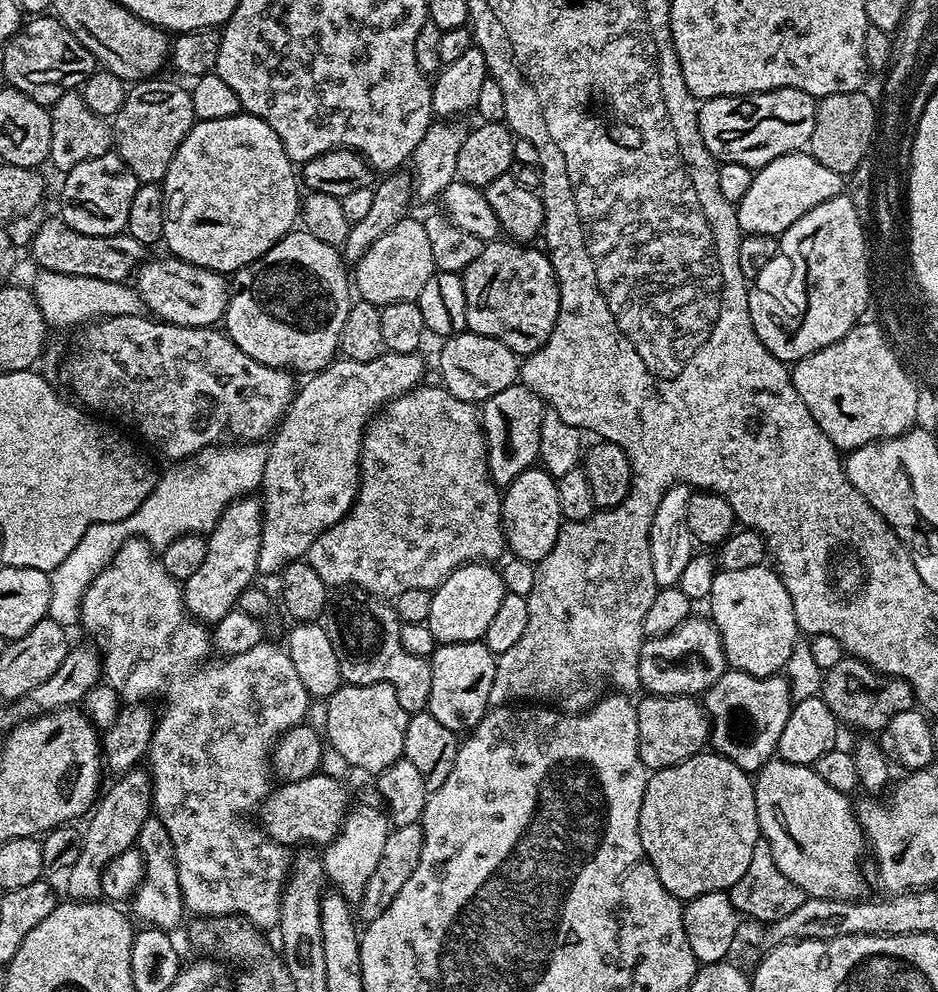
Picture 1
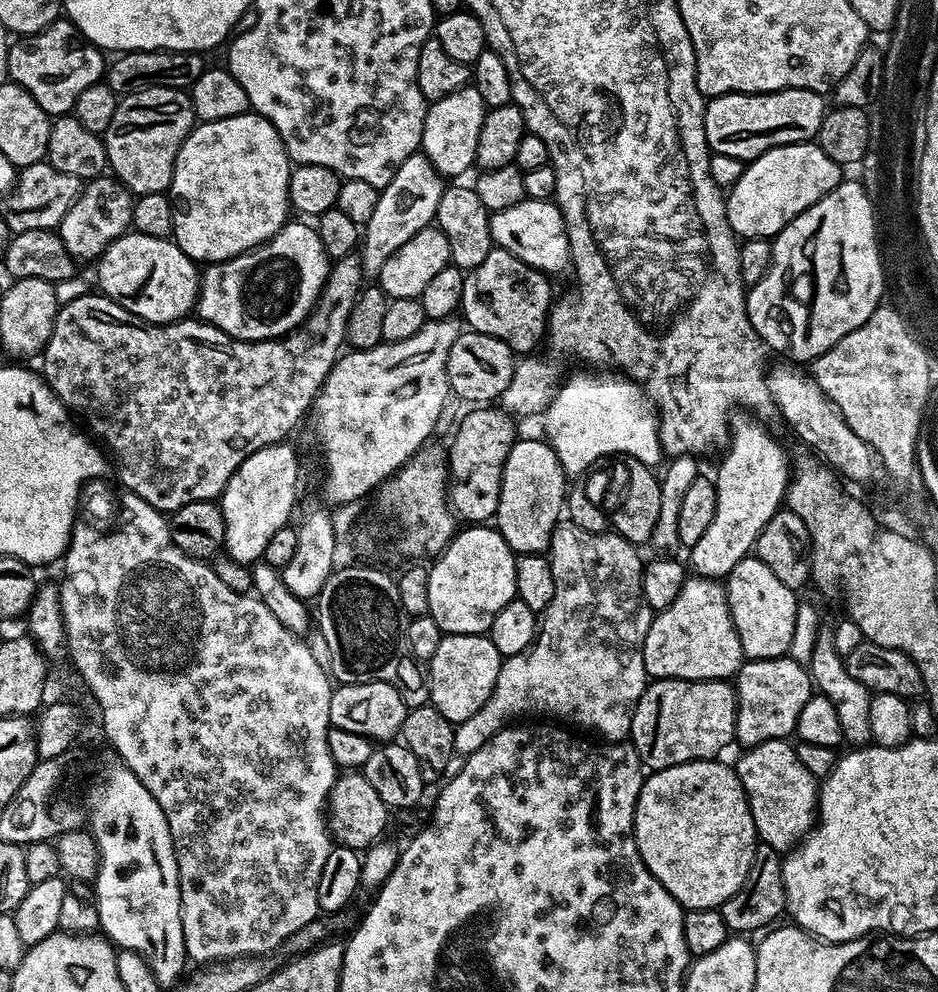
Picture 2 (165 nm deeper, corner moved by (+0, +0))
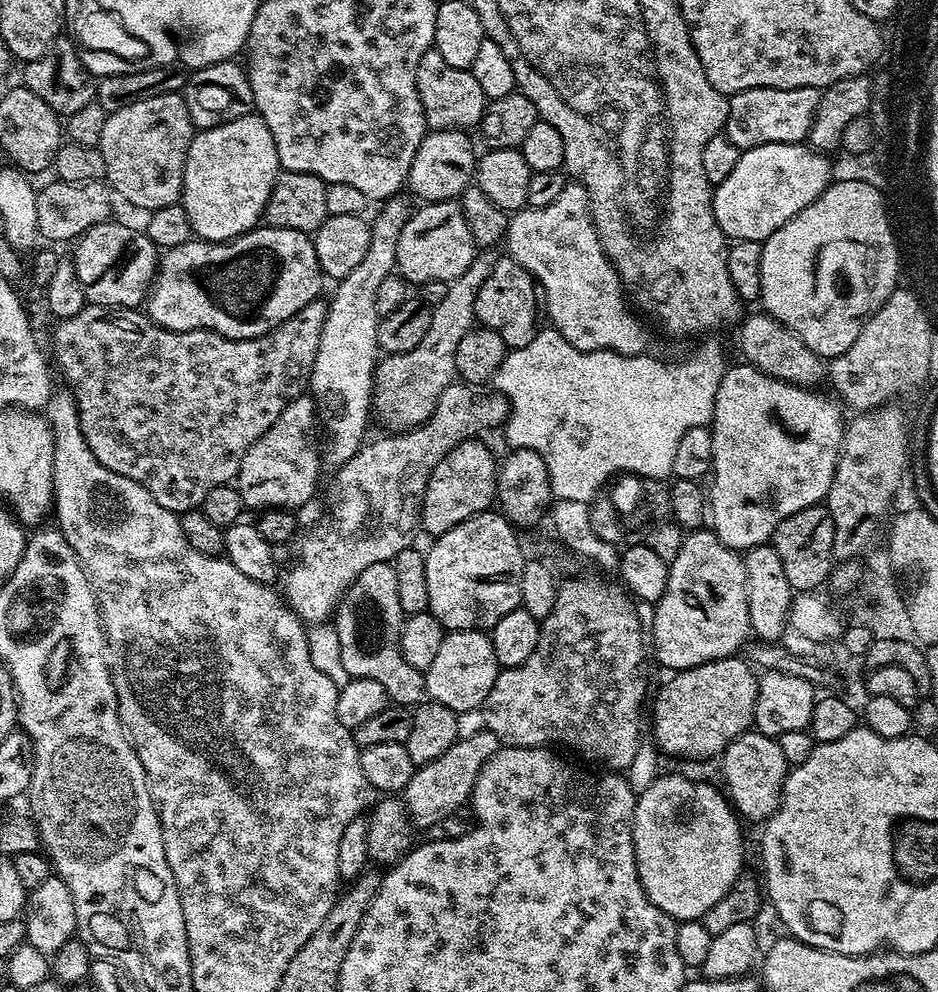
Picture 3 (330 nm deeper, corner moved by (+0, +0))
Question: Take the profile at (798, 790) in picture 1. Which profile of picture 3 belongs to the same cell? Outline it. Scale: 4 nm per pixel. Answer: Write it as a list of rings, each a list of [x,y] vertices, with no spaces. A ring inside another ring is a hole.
[[[755,730],[746,731],[730,742],[719,757],[718,763],[720,772],[724,775],[723,787],[726,789],[726,795],[737,813],[745,821],[769,820],[780,805],[780,794],[784,791],[784,779],[788,777],[790,767],[786,758],[782,758],[779,739]]]

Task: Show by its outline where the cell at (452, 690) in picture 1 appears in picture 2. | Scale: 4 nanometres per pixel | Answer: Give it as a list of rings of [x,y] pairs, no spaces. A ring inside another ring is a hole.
[[[444,634],[438,642],[438,651],[430,661],[432,668],[426,673],[430,685],[430,703],[453,726],[466,722],[486,706],[498,674],[502,657],[498,646],[494,646],[491,635]]]

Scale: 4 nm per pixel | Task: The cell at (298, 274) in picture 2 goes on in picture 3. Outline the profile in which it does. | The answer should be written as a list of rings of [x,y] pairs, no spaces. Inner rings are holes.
[[[257,226],[252,231],[247,232],[246,235],[239,236],[236,240],[226,240],[222,244],[213,244],[199,238],[187,240],[182,246],[167,249],[159,257],[156,278],[152,282],[146,301],[146,315],[152,323],[162,326],[166,330],[189,332],[203,328],[205,332],[216,332],[219,336],[225,336],[231,340],[253,340],[256,336],[264,336],[268,332],[273,332],[281,322],[290,319],[298,310],[302,310],[302,306],[306,306],[310,301],[317,299],[321,295],[320,287],[326,284],[325,277],[320,271],[318,254],[314,250],[312,241],[313,237],[309,233],[267,226]]]

